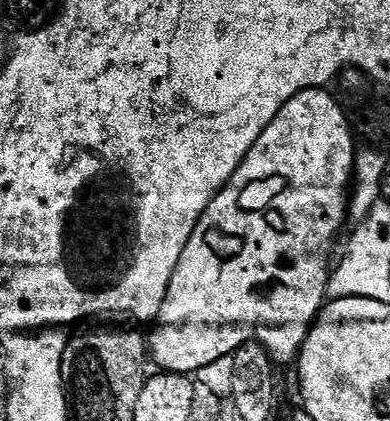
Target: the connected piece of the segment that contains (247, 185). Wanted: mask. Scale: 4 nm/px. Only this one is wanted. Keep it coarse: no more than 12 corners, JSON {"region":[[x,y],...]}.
{"region":[[296,93],[206,206],[150,332],[164,372],[259,341],[297,359],[296,296],[349,219],[357,141]]}

